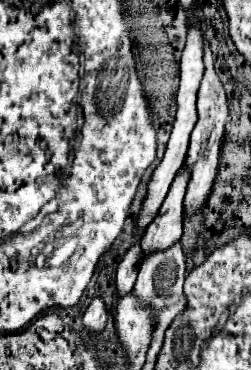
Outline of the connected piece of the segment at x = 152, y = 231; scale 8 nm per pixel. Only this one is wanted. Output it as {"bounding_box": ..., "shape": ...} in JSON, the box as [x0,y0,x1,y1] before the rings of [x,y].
{"bounding_box":[140,164,192,254],"shape":[[[186,164],[178,170],[164,204],[160,206],[152,224],[146,228],[146,232],[140,240],[142,250],[146,254],[154,252],[154,250],[164,250],[164,248],[172,246],[176,240],[180,240],[182,218],[184,218],[184,194],[186,194],[186,186],[190,182],[190,174],[192,172]]]}

